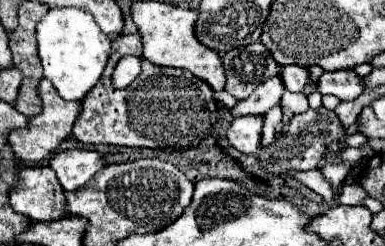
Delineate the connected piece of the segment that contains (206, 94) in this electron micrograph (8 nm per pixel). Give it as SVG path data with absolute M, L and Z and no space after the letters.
M121 34L113 40L113 52L107 62L107 68L99 80L99 84L83 98L83 110L73 126L73 136L85 144L119 144L119 146L137 146L137 148L161 148L169 152L185 152L189 148L197 148L213 130L217 122L219 104L213 98L213 88L191 74L187 74L181 68L159 68L151 64L149 60L143 60L141 74L127 86L127 88L113 88L111 74L117 66L117 62L127 56L141 56L143 42L139 40L139 34Z

